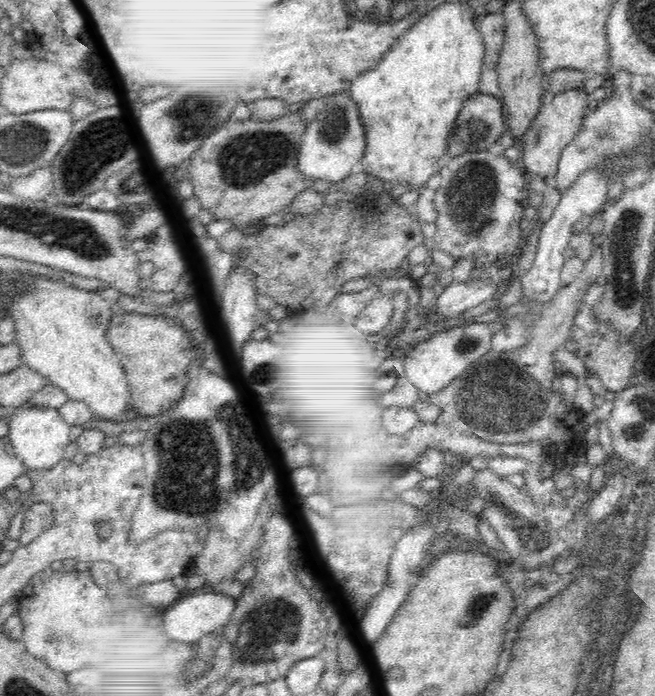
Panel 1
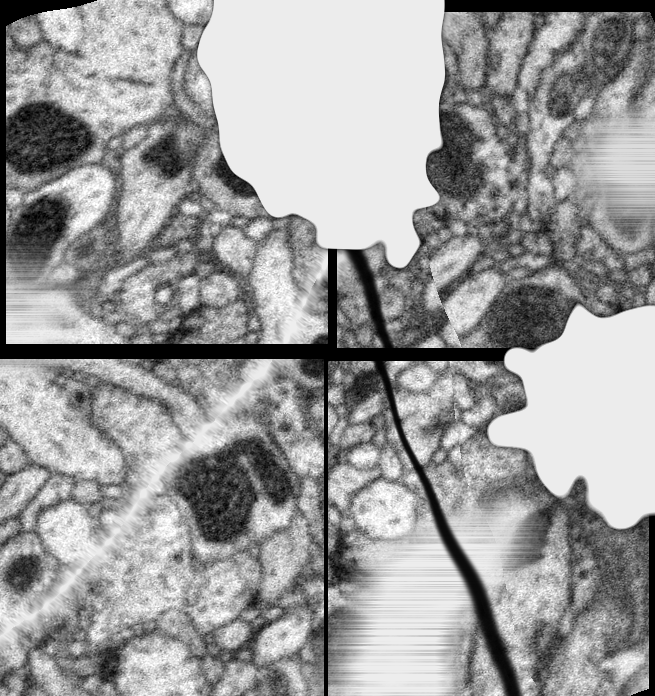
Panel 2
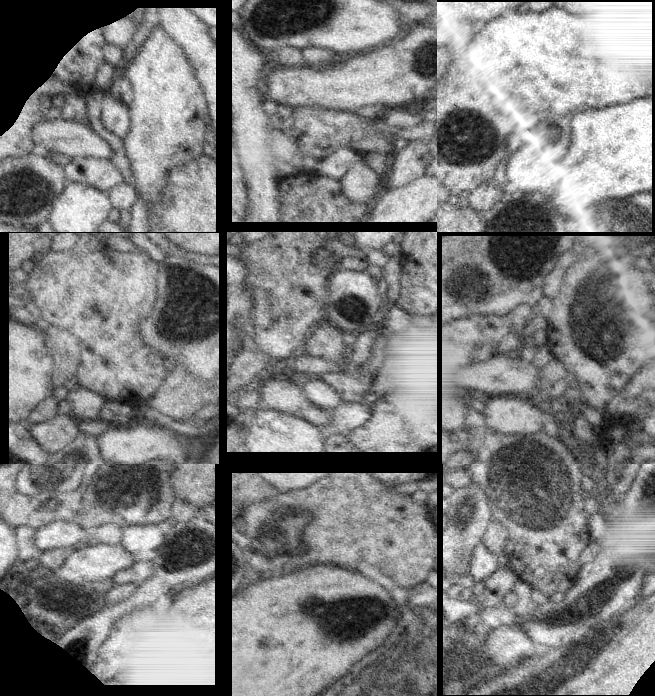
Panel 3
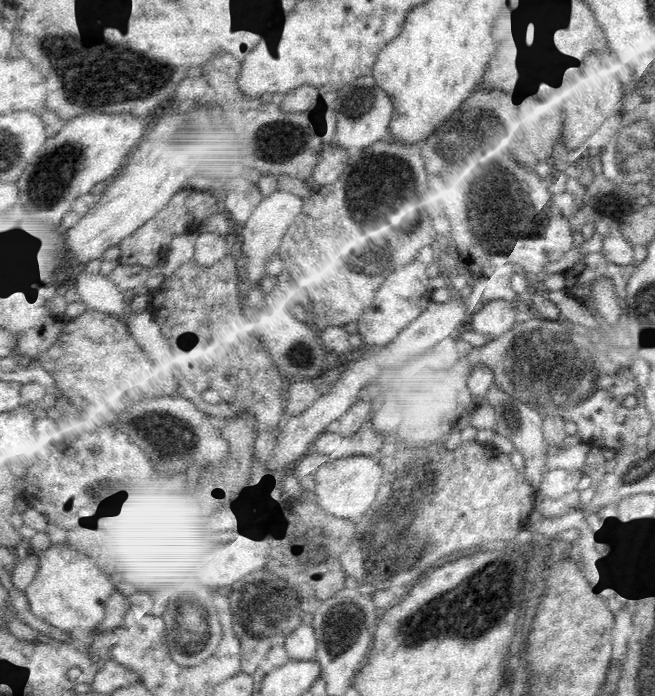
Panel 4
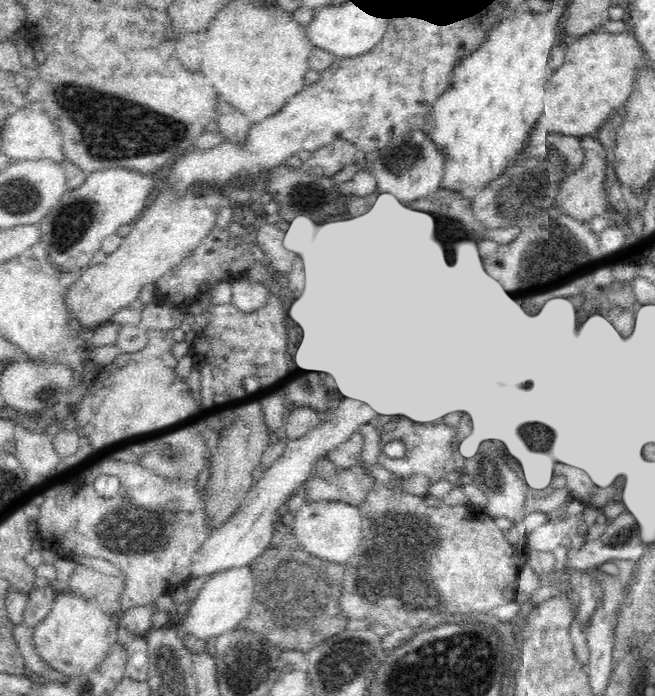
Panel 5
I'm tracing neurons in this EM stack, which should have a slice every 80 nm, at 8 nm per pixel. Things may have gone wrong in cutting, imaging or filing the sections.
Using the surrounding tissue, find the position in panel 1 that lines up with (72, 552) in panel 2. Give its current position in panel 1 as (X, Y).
(38, 462)

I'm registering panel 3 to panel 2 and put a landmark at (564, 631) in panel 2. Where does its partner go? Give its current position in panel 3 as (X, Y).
(316, 695)

